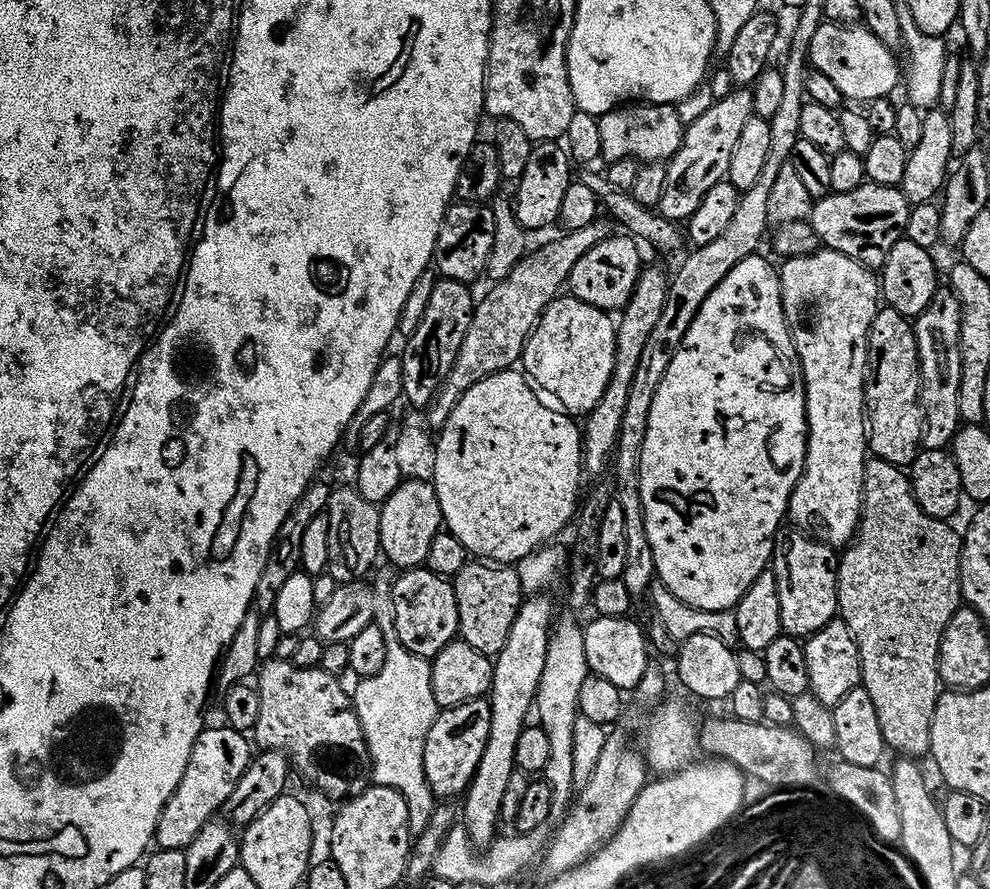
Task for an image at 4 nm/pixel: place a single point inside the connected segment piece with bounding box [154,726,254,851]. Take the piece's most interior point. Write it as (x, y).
(221, 756)

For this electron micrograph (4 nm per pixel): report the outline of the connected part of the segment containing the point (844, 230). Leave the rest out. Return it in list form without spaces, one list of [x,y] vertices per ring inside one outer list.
[[[865,182],[864,185],[853,192],[829,195],[829,200],[817,199],[814,204],[814,227],[821,238],[829,236],[837,240],[839,247],[849,254],[859,254],[858,258],[865,269],[870,272],[882,272],[889,260],[889,252],[897,240],[905,235],[912,213],[912,204],[905,197],[903,191],[896,186],[885,186]]]

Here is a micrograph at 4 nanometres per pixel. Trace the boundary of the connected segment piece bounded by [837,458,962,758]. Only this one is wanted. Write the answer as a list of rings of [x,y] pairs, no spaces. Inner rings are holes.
[[[872,458],[867,461],[872,466],[872,496],[876,496],[876,500],[884,500],[884,504],[876,504],[876,520],[870,520],[866,516],[863,517],[862,527],[859,529],[858,535],[855,537],[854,543],[843,553],[844,561],[838,564],[839,584],[837,586],[837,598],[840,599],[838,611],[839,619],[847,624],[853,636],[856,637],[856,644],[860,647],[860,663],[868,666],[868,663],[877,664],[877,668],[873,670],[872,677],[867,677],[866,684],[869,689],[880,688],[879,703],[884,703],[888,709],[885,710],[884,716],[887,719],[884,728],[888,732],[892,732],[892,742],[890,744],[908,758],[920,758],[920,755],[927,753],[930,748],[930,728],[924,722],[924,716],[920,716],[917,712],[916,700],[912,700],[912,696],[916,696],[916,680],[920,680],[920,672],[926,673],[929,677],[933,675],[936,667],[936,659],[939,656],[939,646],[942,634],[947,632],[948,626],[952,621],[952,617],[958,611],[962,604],[960,595],[960,553],[962,551],[962,540],[959,535],[955,536],[947,527],[949,526],[943,520],[933,520],[926,516],[913,495],[913,481],[909,479],[901,469],[895,464],[887,464],[885,460]],[[884,508],[888,508],[888,516],[896,516],[896,520],[880,520],[880,512],[884,512]]]

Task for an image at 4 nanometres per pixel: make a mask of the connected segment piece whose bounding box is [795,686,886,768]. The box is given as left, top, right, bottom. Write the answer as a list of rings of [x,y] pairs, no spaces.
[[[865,687],[855,688],[843,700],[842,703],[835,705],[833,709],[834,716],[832,721],[825,707],[819,706],[815,701],[810,700],[804,709],[797,707],[795,709],[795,721],[800,725],[801,723],[808,726],[806,734],[811,743],[817,744],[819,747],[830,747],[834,734],[836,736],[836,744],[841,755],[839,757],[852,765],[858,767],[873,768],[877,767],[882,756],[882,750],[886,748],[886,742],[875,736],[872,727],[868,726],[870,718],[874,712],[875,701],[871,700],[871,693]]]

